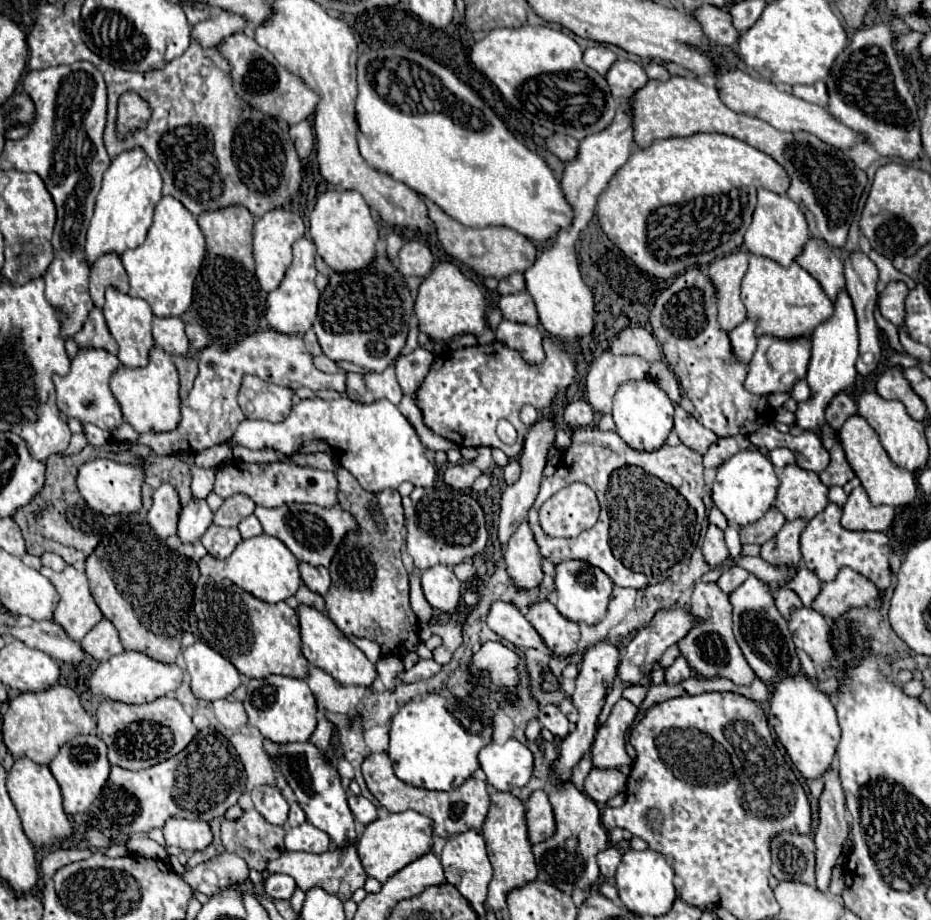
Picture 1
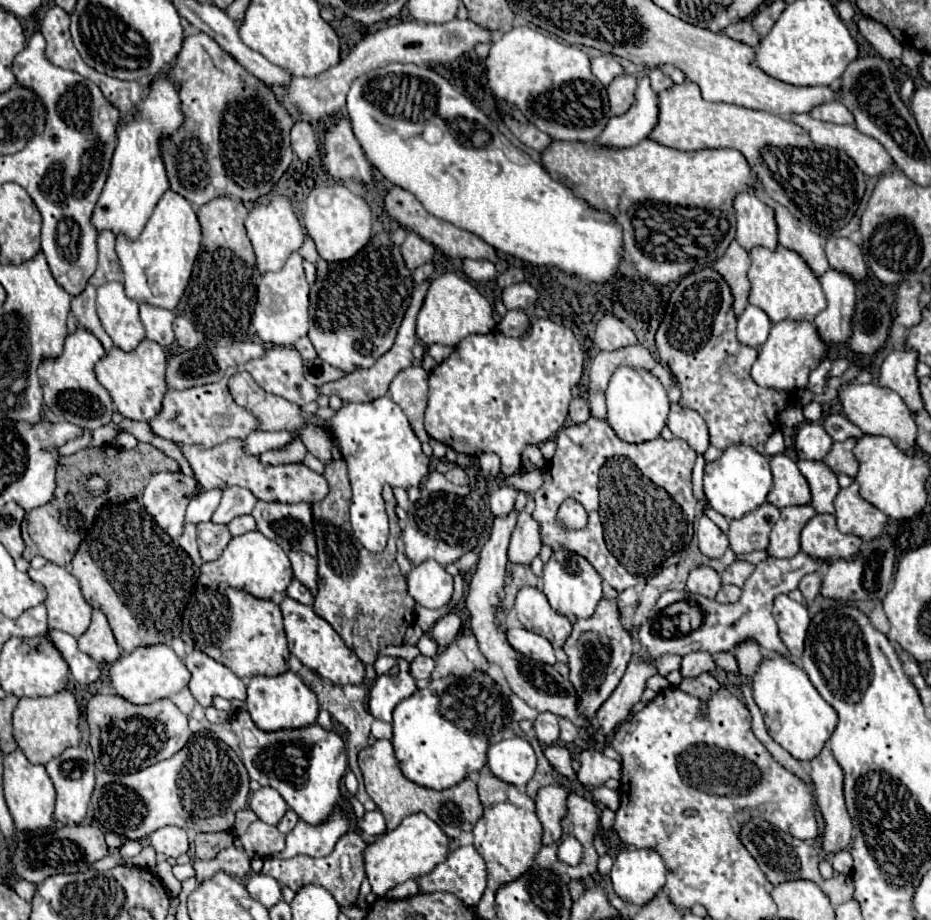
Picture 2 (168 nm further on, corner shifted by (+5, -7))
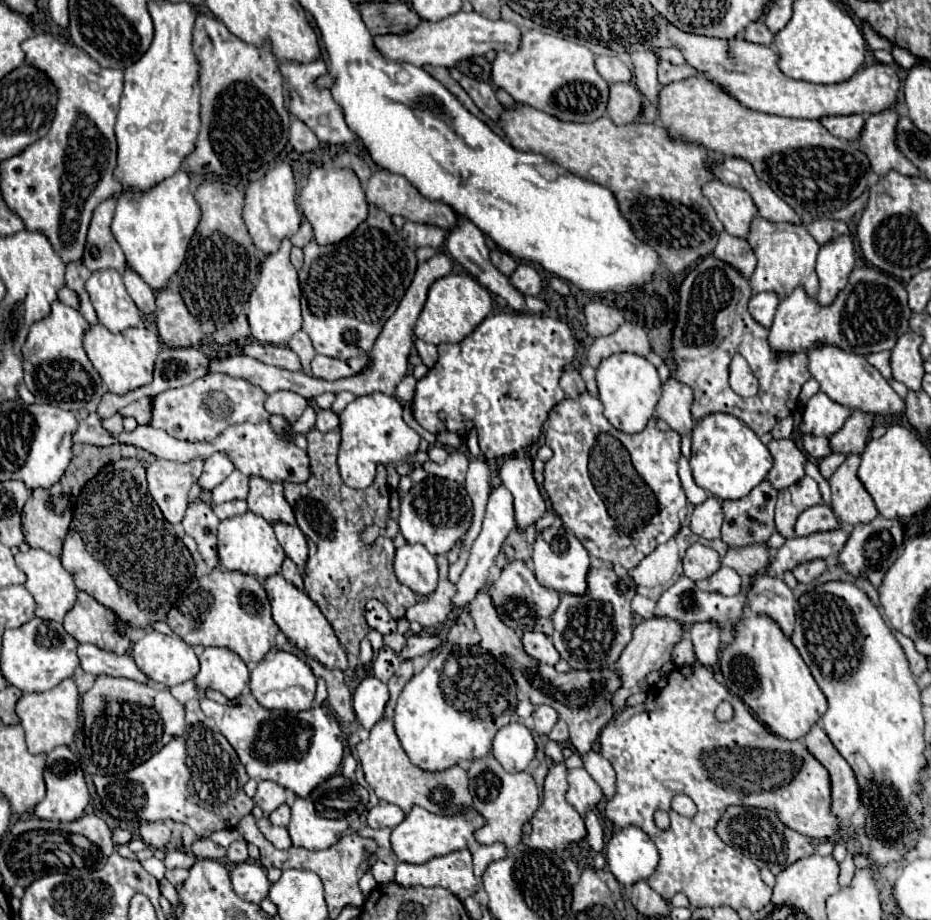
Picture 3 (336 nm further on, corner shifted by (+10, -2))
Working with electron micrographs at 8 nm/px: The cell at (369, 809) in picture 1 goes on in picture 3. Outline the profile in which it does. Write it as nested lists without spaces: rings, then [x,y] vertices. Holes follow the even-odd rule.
[[[383,801],[377,807],[371,807],[369,813],[367,813],[367,825],[373,827],[373,829],[379,829],[379,827],[393,829],[403,819],[405,819],[405,815],[403,815],[403,811],[397,805],[383,803]]]

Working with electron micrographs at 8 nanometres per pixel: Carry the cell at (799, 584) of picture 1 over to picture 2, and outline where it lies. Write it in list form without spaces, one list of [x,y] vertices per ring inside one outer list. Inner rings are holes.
[[[812,572],[812,574],[806,574],[802,580],[800,580],[800,592],[804,594],[806,602],[812,602],[818,594],[820,594],[820,588],[822,588],[822,578],[820,574]]]

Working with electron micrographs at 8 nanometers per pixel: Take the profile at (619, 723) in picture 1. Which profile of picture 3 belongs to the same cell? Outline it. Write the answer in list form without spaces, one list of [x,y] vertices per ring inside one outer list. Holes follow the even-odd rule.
[[[651,617],[651,619],[641,621],[639,625],[635,625],[631,643],[625,647],[625,651],[621,653],[619,661],[613,667],[613,671],[617,671],[617,675],[621,679],[621,687],[613,693],[613,707],[615,709],[623,709],[625,707],[625,699],[629,695],[639,693],[639,691],[647,691],[647,687],[649,687],[647,685],[647,675],[651,671],[659,671],[671,659],[671,649],[681,639],[681,633],[683,633],[683,627],[679,627],[671,619]]]

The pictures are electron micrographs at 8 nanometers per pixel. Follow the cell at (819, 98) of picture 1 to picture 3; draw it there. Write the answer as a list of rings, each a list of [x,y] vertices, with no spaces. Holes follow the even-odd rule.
[[[833,115],[819,119],[819,123],[835,137],[855,141],[859,137],[859,131],[863,127],[863,115]]]

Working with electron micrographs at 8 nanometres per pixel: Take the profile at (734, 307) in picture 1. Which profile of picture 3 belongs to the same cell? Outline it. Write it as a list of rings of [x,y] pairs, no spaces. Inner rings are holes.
[[[725,231],[719,235],[719,243],[717,243],[713,255],[717,259],[729,263],[731,267],[737,267],[737,271],[741,271],[741,275],[745,275],[745,279],[749,279],[753,275],[755,265],[757,265],[757,259],[755,259],[753,249],[749,247],[747,239],[731,237]]]

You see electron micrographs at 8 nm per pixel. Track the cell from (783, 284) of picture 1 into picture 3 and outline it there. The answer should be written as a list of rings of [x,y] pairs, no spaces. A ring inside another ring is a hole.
[[[757,217],[751,225],[751,233],[747,241],[753,247],[753,253],[757,257],[757,267],[755,267],[755,273],[751,275],[753,293],[769,291],[769,293],[777,293],[779,297],[785,297],[785,295],[791,295],[795,287],[803,287],[809,297],[817,295],[819,279],[815,273],[815,259],[817,259],[819,245],[803,225],[769,223]]]

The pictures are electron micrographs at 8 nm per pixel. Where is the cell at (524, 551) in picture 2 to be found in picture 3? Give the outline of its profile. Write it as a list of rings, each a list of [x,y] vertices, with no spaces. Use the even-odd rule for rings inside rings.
[[[529,455],[525,457],[509,457],[505,459],[499,471],[501,483],[511,491],[515,505],[515,527],[519,531],[527,531],[527,527],[539,521],[547,507],[533,479],[533,463]]]

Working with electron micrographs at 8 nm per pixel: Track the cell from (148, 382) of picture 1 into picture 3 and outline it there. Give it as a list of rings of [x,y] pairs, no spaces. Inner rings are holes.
[[[97,323],[85,333],[83,343],[89,361],[93,363],[93,367],[97,369],[97,373],[101,375],[103,383],[111,393],[125,395],[153,381],[153,367],[161,347],[159,335],[155,331],[147,327],[133,327],[133,329],[125,329],[123,333],[111,333],[107,327]]]

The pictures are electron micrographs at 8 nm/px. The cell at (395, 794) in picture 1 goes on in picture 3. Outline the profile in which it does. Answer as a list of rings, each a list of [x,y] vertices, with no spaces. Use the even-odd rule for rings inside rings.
[[[403,659],[399,671],[389,679],[389,691],[391,691],[391,701],[385,707],[385,717],[369,731],[369,737],[357,745],[357,755],[365,773],[365,781],[369,787],[375,791],[379,801],[393,803],[397,805],[405,815],[411,811],[413,805],[419,805],[435,815],[461,815],[461,811],[471,809],[471,793],[467,787],[467,771],[461,769],[459,765],[441,771],[441,773],[429,773],[423,771],[407,759],[395,729],[393,729],[393,709],[395,701],[401,693],[401,689],[411,681],[413,677],[413,659]]]

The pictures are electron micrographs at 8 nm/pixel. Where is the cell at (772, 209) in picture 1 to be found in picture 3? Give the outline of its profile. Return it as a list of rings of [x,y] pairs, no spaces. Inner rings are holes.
[[[719,179],[709,181],[703,187],[703,193],[717,211],[717,217],[725,225],[725,231],[733,237],[745,239],[751,231],[753,219],[759,215],[751,195],[745,189],[725,185]]]

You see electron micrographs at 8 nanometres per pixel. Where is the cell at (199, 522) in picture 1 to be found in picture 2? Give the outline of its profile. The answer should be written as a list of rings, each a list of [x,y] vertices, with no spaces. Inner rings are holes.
[[[212,488],[212,490],[204,490],[200,494],[196,494],[188,506],[188,512],[186,512],[186,522],[192,522],[192,524],[200,524],[200,522],[206,522],[212,518],[218,502],[222,498],[222,490],[220,488]]]

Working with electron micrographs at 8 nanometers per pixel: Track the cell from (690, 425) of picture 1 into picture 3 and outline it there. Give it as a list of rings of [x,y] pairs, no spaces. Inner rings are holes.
[[[669,377],[669,381],[663,383],[663,397],[655,413],[659,419],[667,421],[667,425],[679,435],[691,435],[693,433],[691,405],[693,405],[693,391],[687,385]]]

